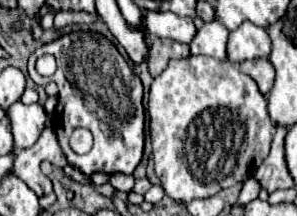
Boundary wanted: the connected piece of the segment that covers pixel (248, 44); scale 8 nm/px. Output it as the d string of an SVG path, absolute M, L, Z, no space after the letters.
M243 21L235 31L229 33L227 55L233 63L245 59L267 59L271 53L271 39L267 31L251 21Z

